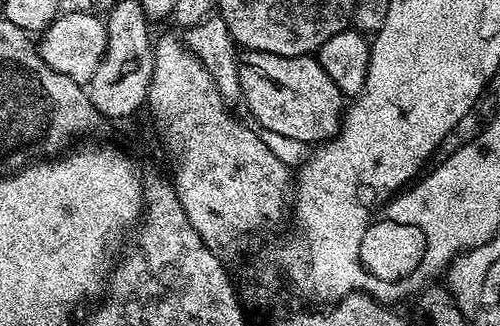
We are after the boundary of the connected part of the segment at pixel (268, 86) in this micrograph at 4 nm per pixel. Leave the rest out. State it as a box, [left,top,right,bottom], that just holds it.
[238,50,343,145]

